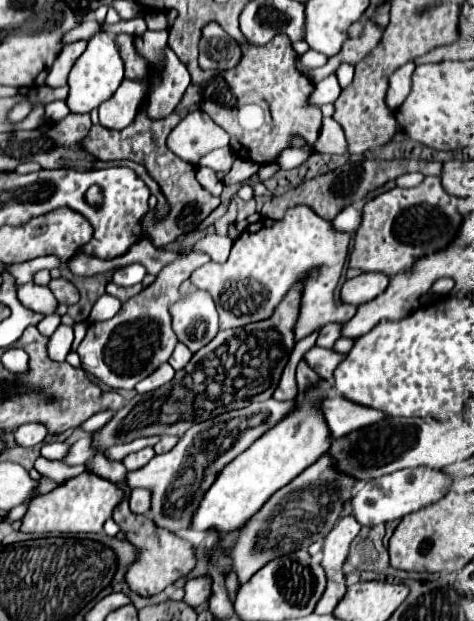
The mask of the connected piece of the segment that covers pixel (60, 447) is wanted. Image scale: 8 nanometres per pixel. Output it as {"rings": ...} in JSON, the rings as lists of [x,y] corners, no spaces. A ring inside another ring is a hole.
{"rings":[[[45,443],[45,445],[41,447],[41,455],[47,457],[47,459],[59,461],[61,457],[67,455],[67,449],[69,449],[69,447],[67,447],[65,443]]]}

